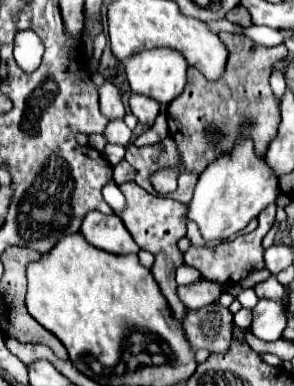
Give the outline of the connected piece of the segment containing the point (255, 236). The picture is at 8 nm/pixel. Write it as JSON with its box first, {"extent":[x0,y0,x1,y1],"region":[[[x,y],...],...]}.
{"extent":[185,204,275,284],"region":[[[269,204],[261,214],[257,217],[258,227],[255,232],[245,234],[245,236],[237,236],[235,240],[225,240],[213,248],[209,246],[189,246],[189,250],[185,252],[185,264],[197,268],[205,278],[215,280],[215,282],[229,282],[229,284],[237,284],[239,280],[247,278],[251,272],[263,270],[265,262],[263,262],[263,236],[269,232],[269,228],[275,222],[275,204]]]}

